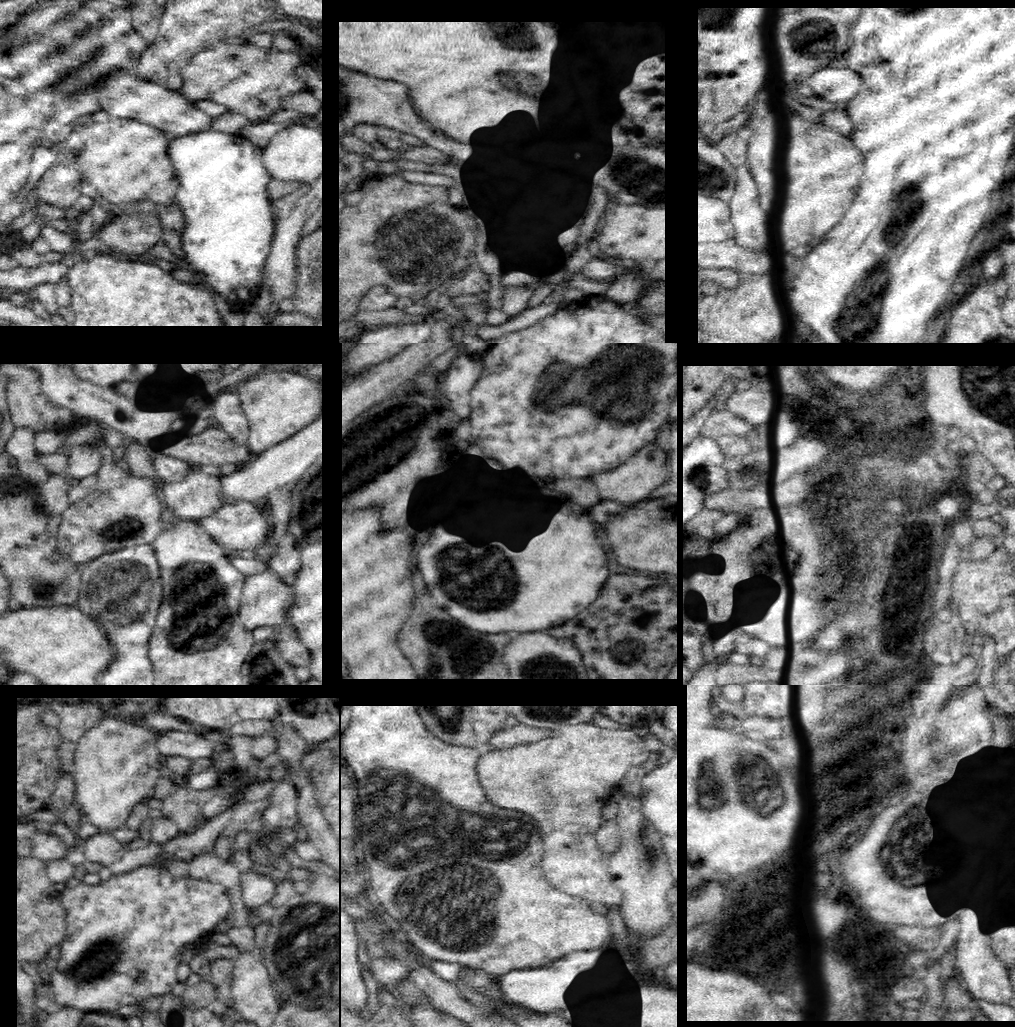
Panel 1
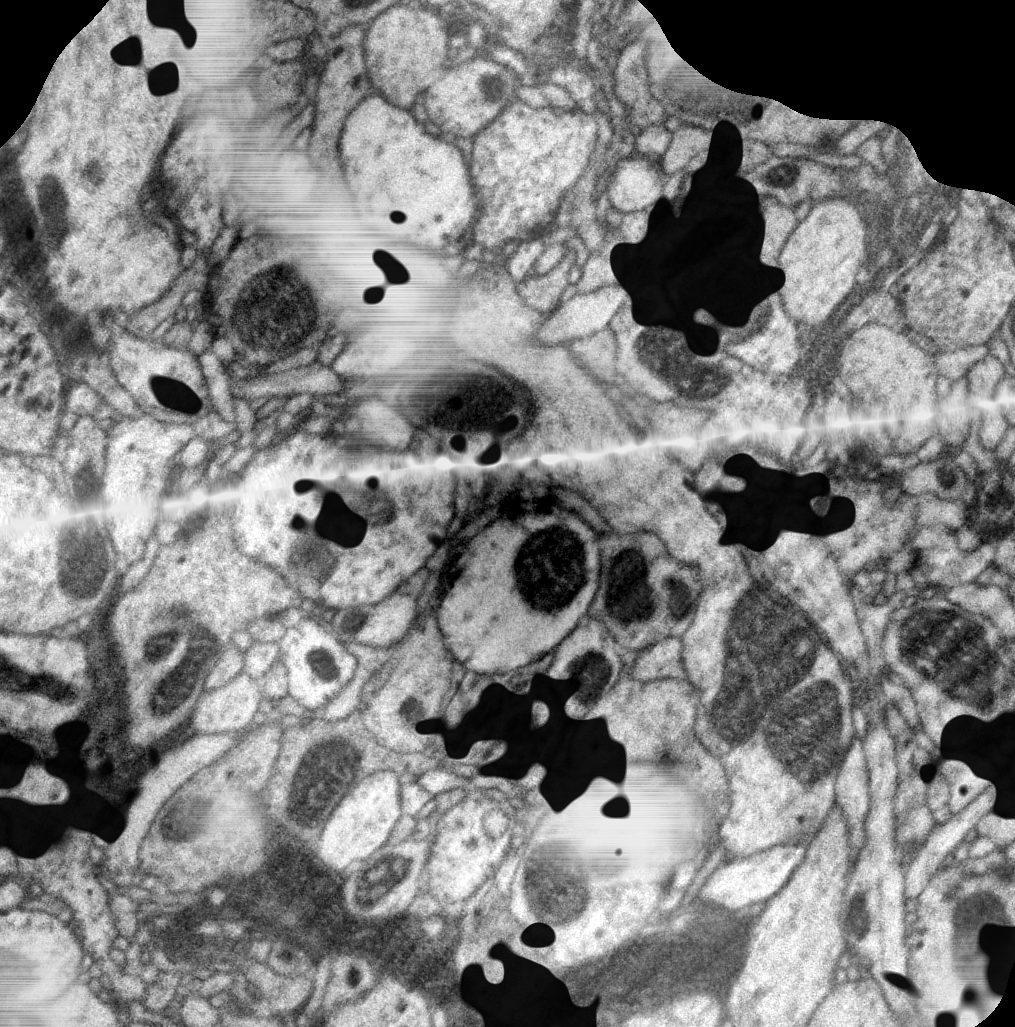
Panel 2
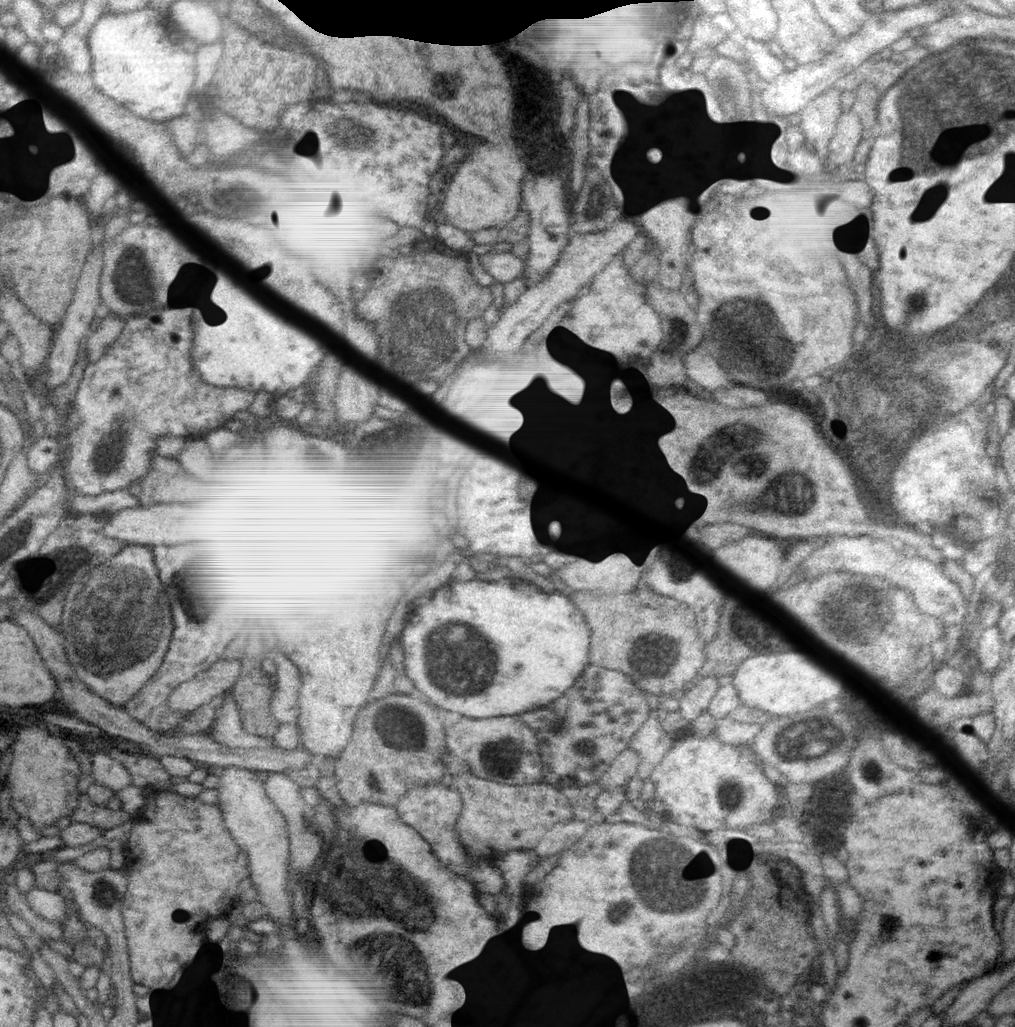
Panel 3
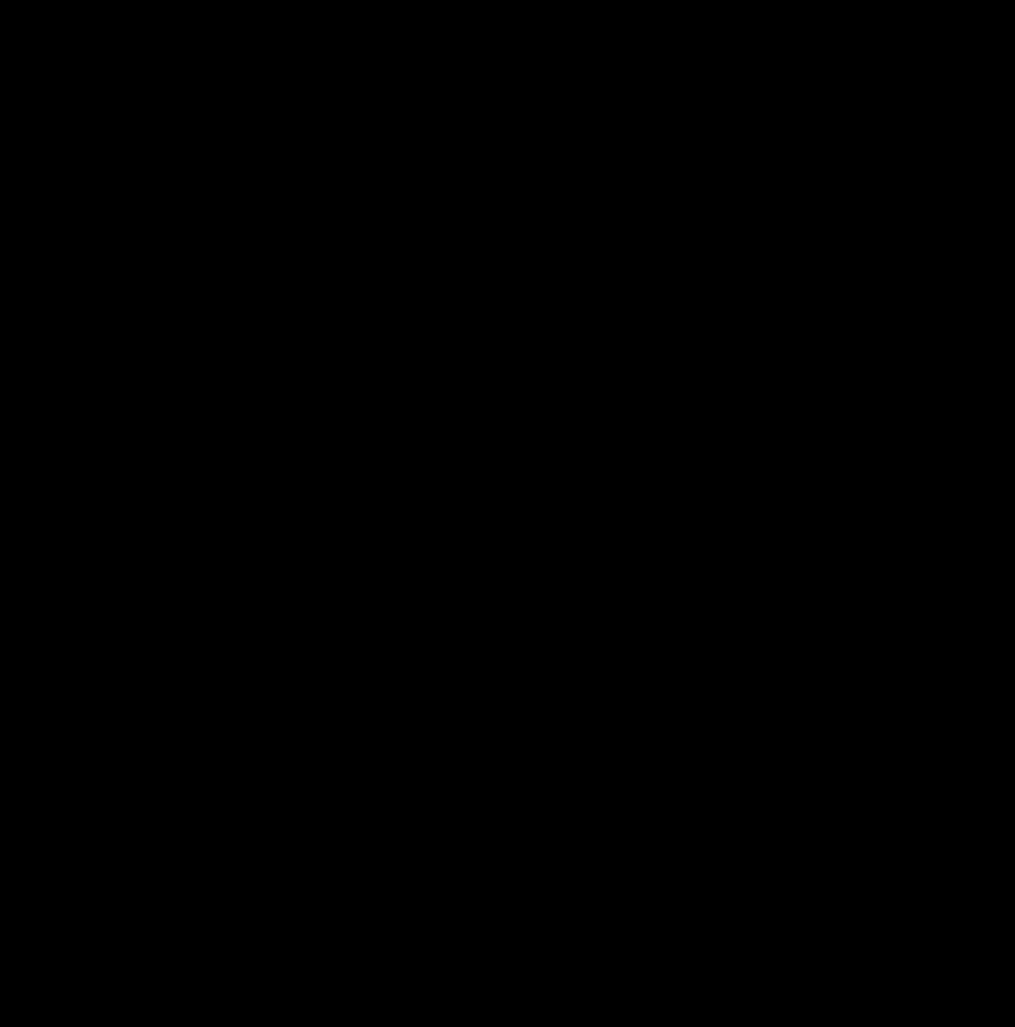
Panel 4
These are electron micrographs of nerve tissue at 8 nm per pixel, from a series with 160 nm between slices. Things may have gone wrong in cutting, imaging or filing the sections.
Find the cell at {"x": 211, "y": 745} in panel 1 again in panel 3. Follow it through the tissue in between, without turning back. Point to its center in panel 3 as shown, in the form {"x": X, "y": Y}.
{"x": 109, "y": 773}

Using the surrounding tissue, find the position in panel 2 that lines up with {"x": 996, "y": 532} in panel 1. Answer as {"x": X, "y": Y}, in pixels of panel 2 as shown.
{"x": 164, "y": 934}

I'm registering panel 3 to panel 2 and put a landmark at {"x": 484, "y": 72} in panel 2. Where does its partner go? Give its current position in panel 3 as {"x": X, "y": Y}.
{"x": 126, "y": 265}

